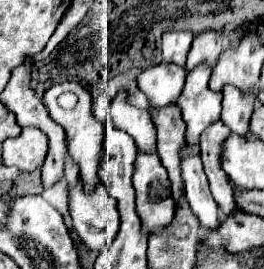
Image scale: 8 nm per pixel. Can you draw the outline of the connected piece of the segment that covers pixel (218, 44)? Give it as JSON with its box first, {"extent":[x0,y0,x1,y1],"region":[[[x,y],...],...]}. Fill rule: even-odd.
{"extent":[186,30,229,70],"region":[[[212,30],[198,34],[192,42],[186,70],[194,70],[194,66],[200,66],[200,64],[206,64],[206,66],[212,68],[214,62],[218,62],[222,50],[225,49],[225,44],[228,43],[226,39],[229,39],[229,37],[225,34],[212,32]]]}

